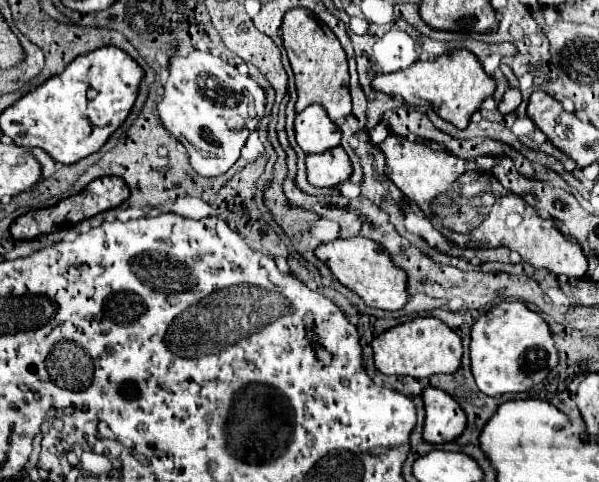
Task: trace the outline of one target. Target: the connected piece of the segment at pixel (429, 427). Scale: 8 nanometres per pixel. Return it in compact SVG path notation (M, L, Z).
M432 386L424 388L422 398L426 408L424 438L432 444L446 444L460 438L466 426L466 414L454 398Z

